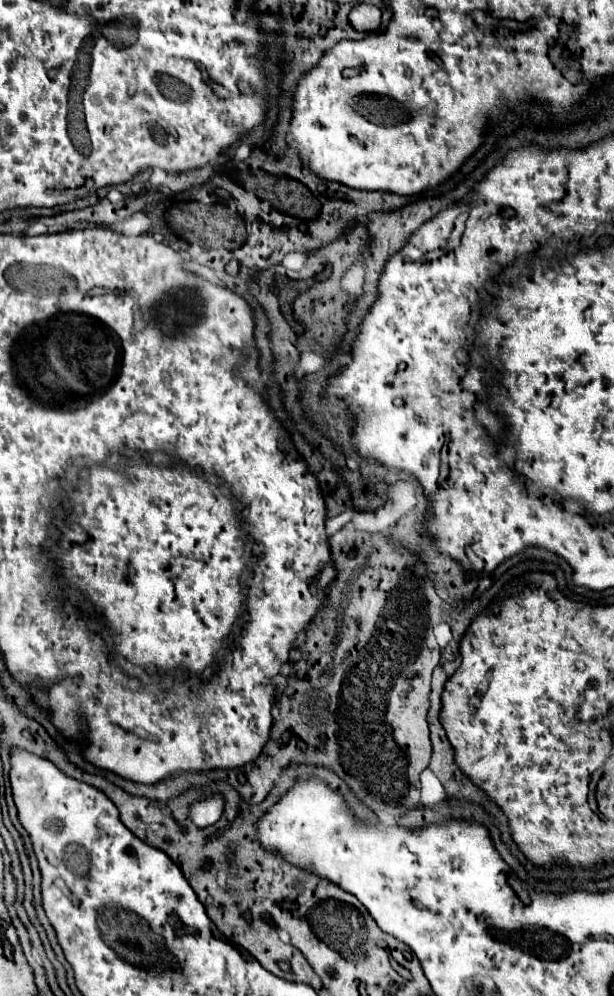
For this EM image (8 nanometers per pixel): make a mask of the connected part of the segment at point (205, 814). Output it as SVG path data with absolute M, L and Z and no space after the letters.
M219 795L209 797L201 803L193 803L193 807L191 807L191 819L197 827L213 825L215 821L219 821L221 813L223 813L223 799Z

